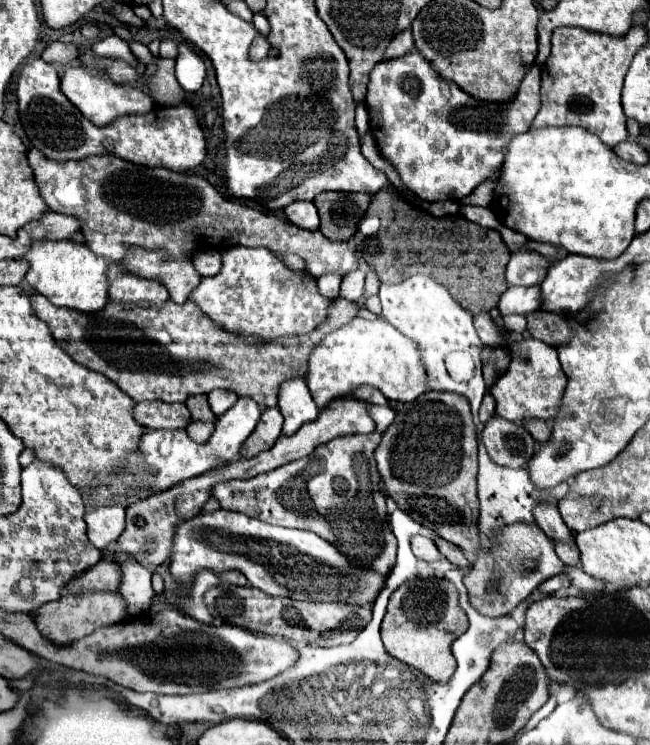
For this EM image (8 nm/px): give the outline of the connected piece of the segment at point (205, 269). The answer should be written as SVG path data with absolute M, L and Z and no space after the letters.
M200 251L194 255L192 263L202 277L214 277L222 267L220 253L216 253L216 251Z

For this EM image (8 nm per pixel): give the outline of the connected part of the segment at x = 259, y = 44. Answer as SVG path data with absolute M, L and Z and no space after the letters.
M256 35L256 39L252 41L252 47L250 47L250 57L252 59L262 59L268 55L268 49L270 49L270 43L264 35Z

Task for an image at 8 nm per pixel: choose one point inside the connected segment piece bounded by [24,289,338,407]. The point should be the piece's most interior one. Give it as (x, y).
(168, 353)

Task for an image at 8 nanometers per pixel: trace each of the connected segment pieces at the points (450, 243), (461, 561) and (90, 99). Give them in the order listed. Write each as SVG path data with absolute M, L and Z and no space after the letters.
M386 189L372 197L368 211L376 211L382 225L374 237L364 237L362 245L358 243L358 253L378 273L382 283L396 283L412 273L424 273L444 285L472 315L498 305L500 295L508 289L504 269L510 259L510 251L498 231L460 219L464 217L460 213L434 217L428 211L410 207L394 191Z
M436 537L434 543L436 543L436 547L440 549L440 553L442 553L450 563L454 563L456 567L470 567L470 561L464 557L464 553L462 553L456 545L444 541L442 537Z
M98 65L70 67L62 77L62 93L80 109L80 113L98 127L106 127L124 115L142 115L154 108L154 101L132 85L120 85L108 79Z

